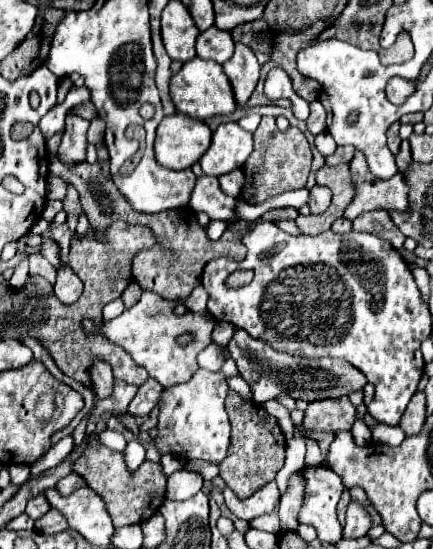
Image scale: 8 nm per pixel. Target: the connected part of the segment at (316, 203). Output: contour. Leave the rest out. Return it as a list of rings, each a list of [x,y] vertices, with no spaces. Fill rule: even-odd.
[[[312,186],[310,188],[310,200],[308,200],[310,212],[312,214],[320,214],[330,206],[330,190],[326,190],[324,186]]]

